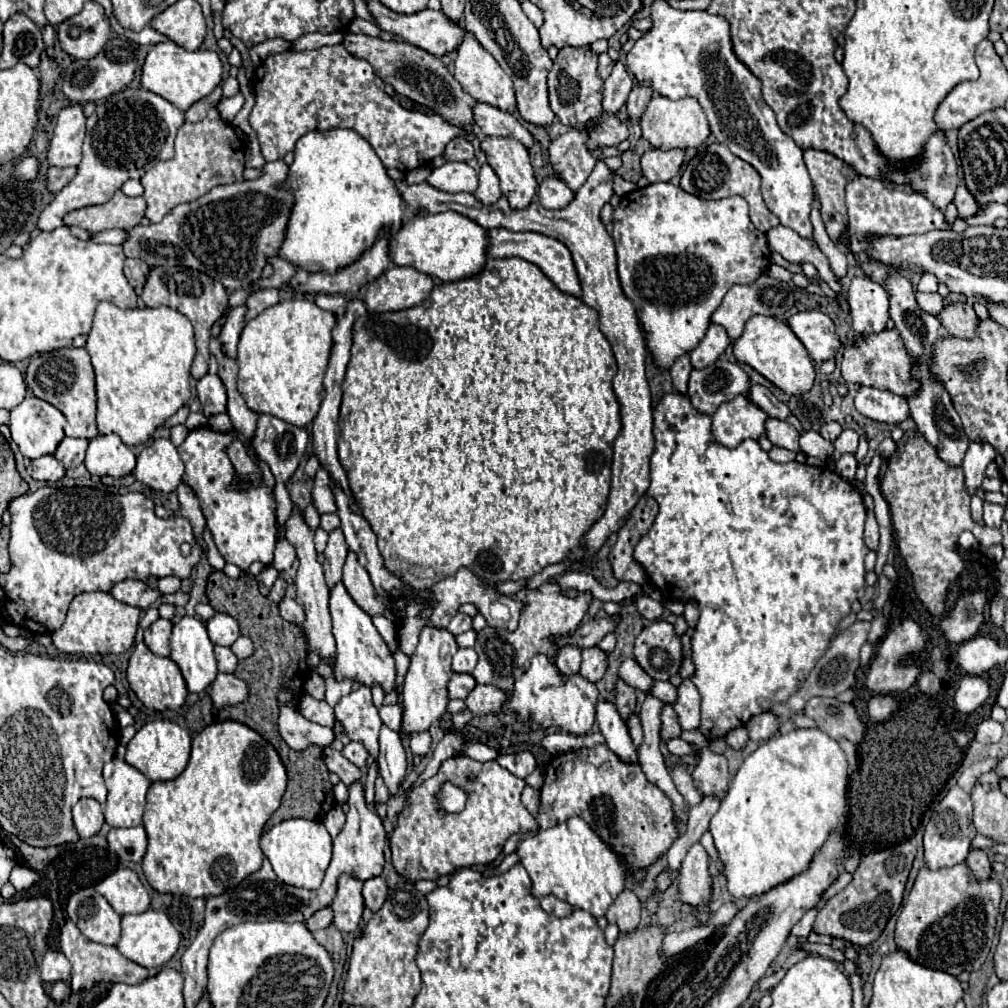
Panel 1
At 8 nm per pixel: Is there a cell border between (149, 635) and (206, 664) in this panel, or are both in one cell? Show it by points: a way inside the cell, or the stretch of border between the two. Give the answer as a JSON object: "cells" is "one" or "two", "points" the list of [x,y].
{"cells":"two","points":[[169,657],[171,652],[170,638],[173,625]]}

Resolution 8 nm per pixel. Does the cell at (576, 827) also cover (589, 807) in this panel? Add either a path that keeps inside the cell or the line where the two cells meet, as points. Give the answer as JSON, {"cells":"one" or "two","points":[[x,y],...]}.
{"cells":"two","points":[[540,828],[556,826],[556,824],[565,822],[568,818],[577,816],[585,820],[588,826],[598,834],[601,841],[605,842],[610,849]]}

